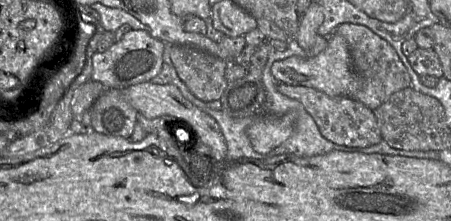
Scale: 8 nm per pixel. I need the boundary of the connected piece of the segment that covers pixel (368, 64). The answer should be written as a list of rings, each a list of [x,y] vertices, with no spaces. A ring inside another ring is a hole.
[[[344,23],[335,30],[347,41],[354,70],[362,78],[362,87],[354,95],[355,100],[374,111],[392,94],[411,86],[408,70],[394,48],[366,26]]]

